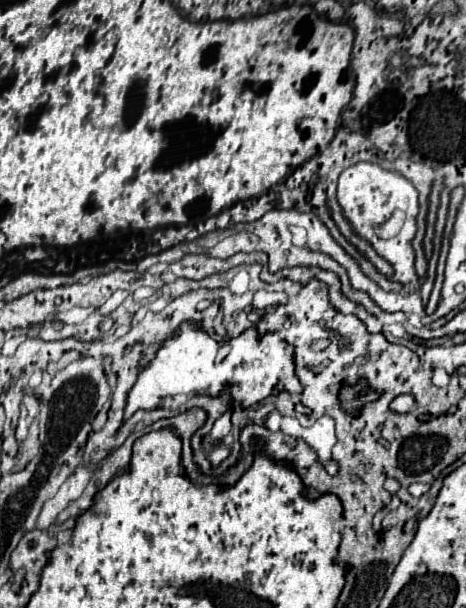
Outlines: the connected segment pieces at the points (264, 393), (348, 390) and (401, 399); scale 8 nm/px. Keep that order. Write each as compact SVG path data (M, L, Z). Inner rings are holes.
M184 322L174 336L164 340L154 358L144 368L140 368L138 378L126 398L124 420L128 420L138 410L162 408L164 400L176 394L228 394L228 410L202 438L202 448L208 462L212 464L212 468L218 468L220 462L230 456L230 446L224 444L224 438L232 432L232 412L236 408L252 408L268 396L278 394L278 384L282 384L290 396L302 394L302 384L294 374L294 368L294 346L280 338L278 332L266 332L264 336L260 336L258 328L254 326L244 330L238 338L230 338L226 344L218 344L206 330L202 330L200 322Z
M360 378L354 386L344 384L338 392L340 406L350 416L356 416L356 412L360 412L362 406L366 406L366 404L375 401L377 398L378 394L376 392L368 392L368 384L366 384L364 378Z
M402 394L390 402L390 410L394 410L396 414L406 414L410 412L412 406L414 406L414 398L410 394Z

